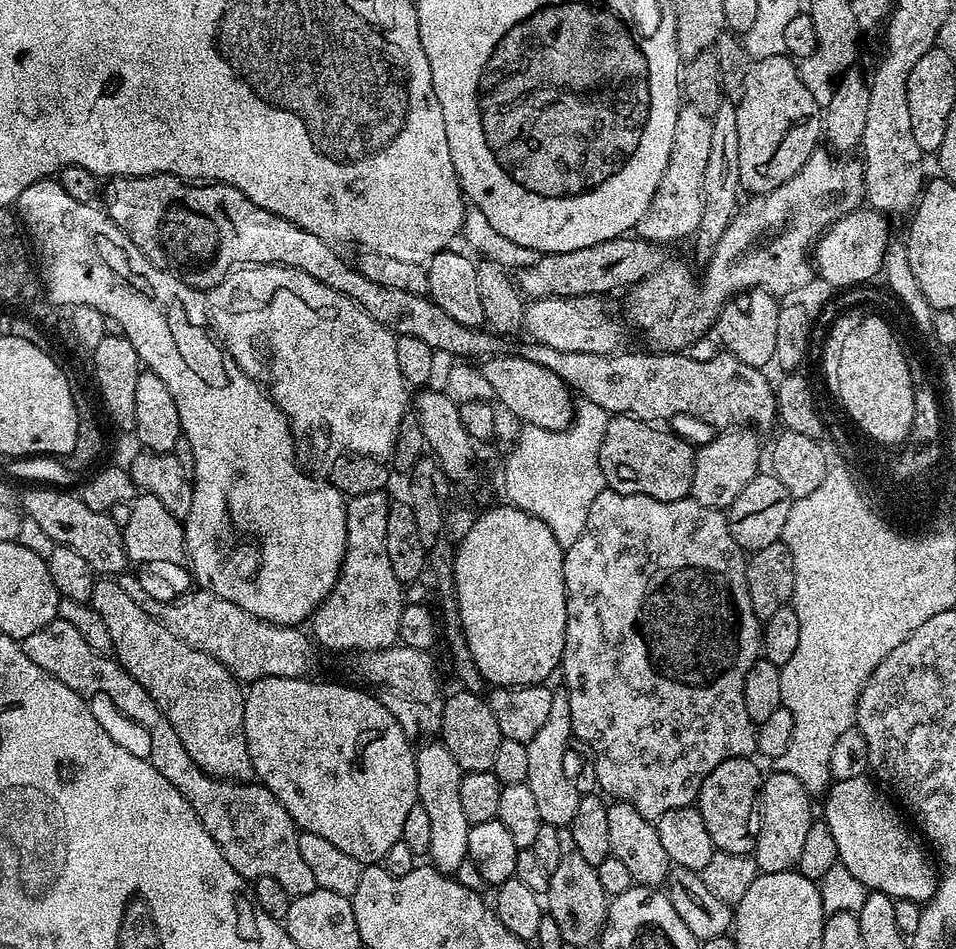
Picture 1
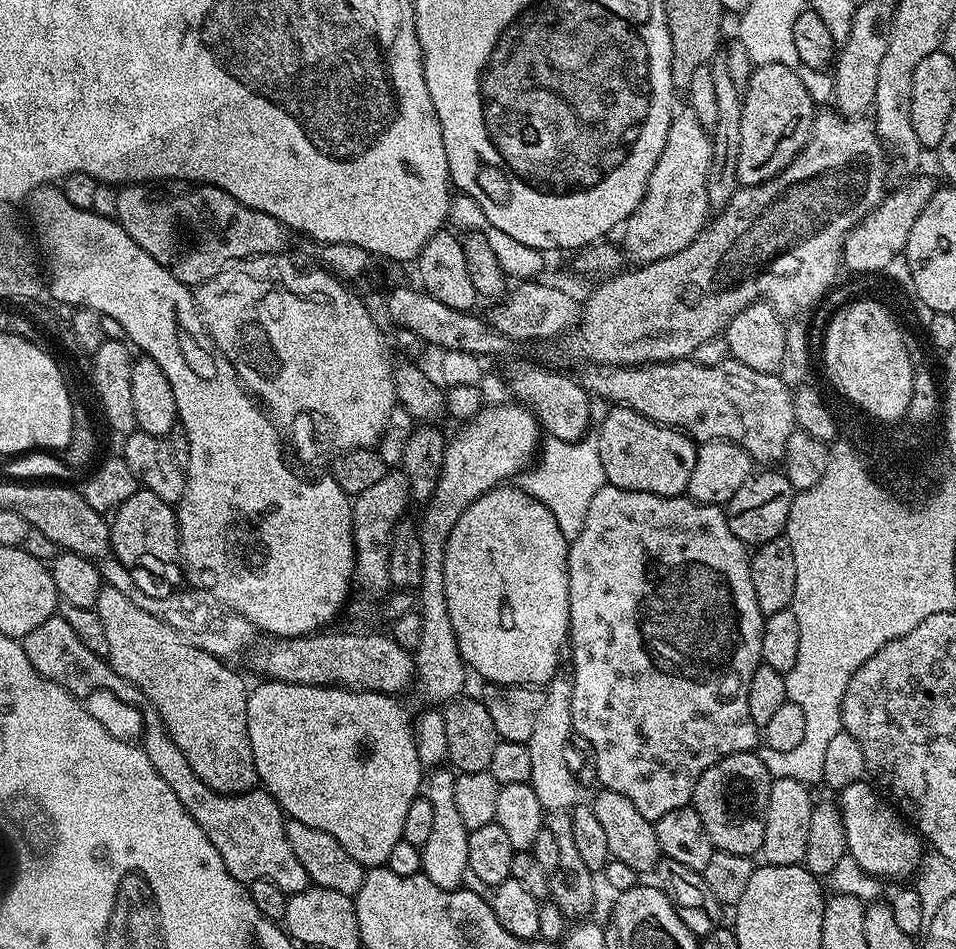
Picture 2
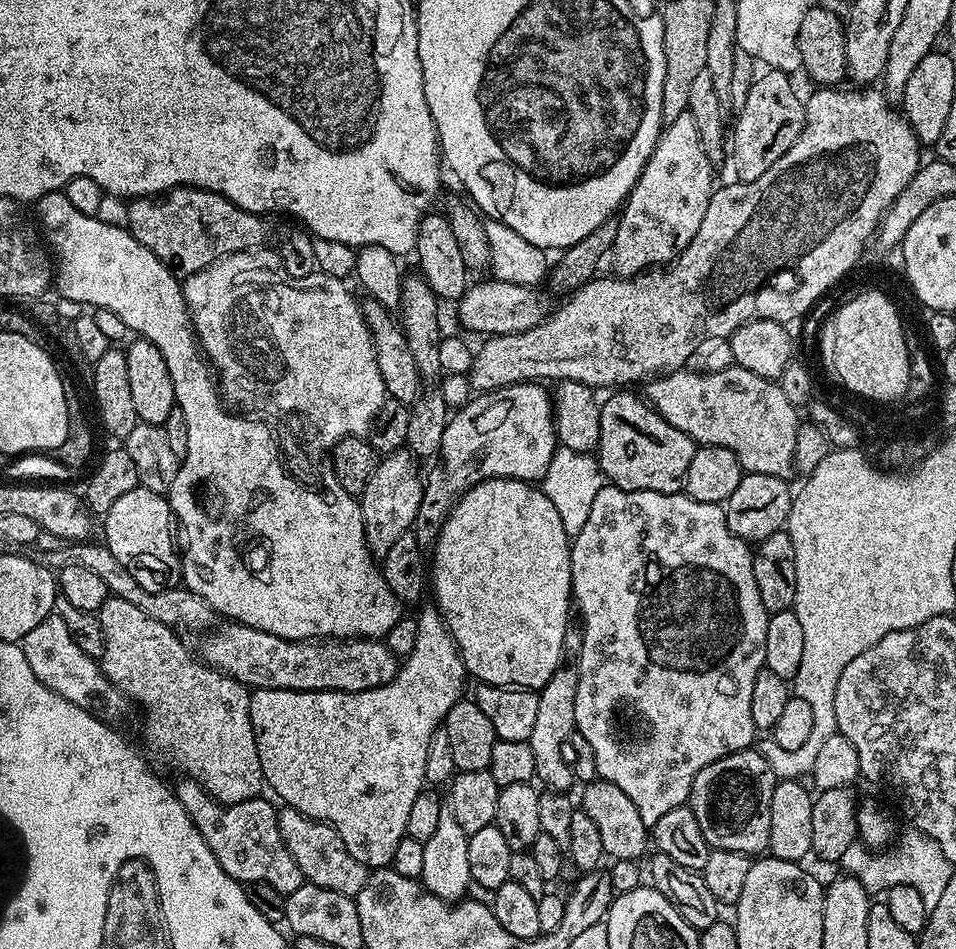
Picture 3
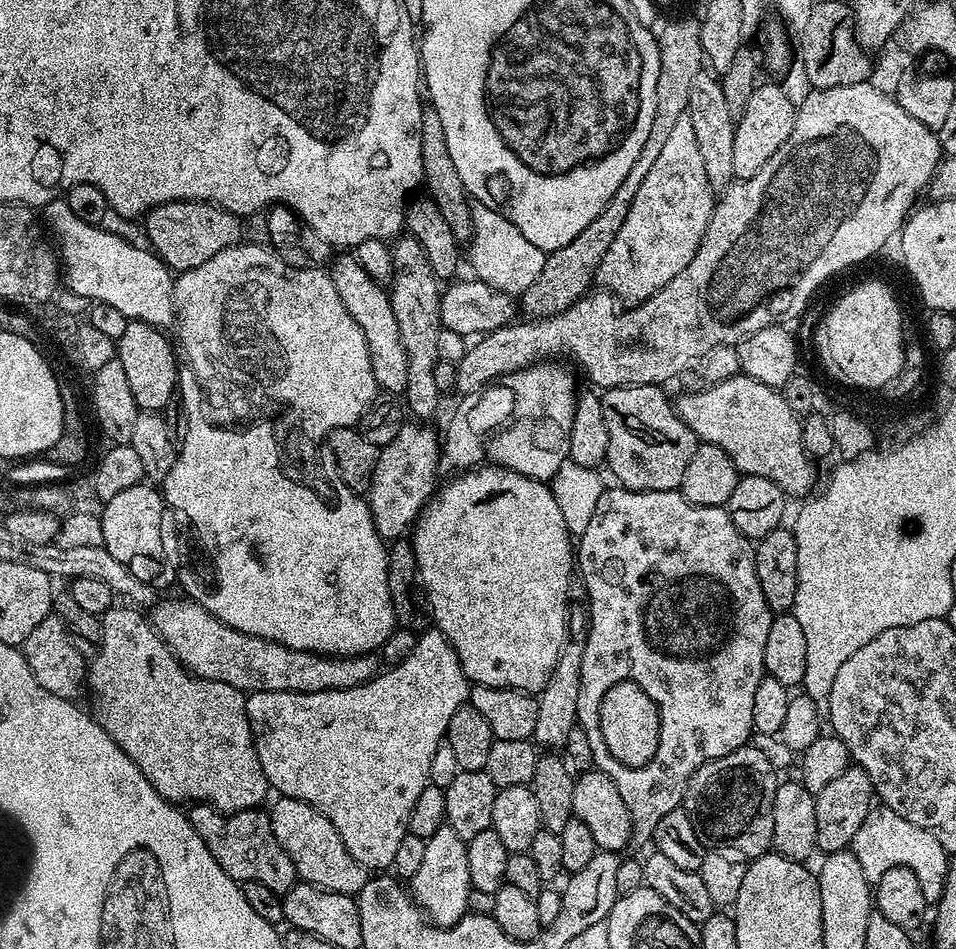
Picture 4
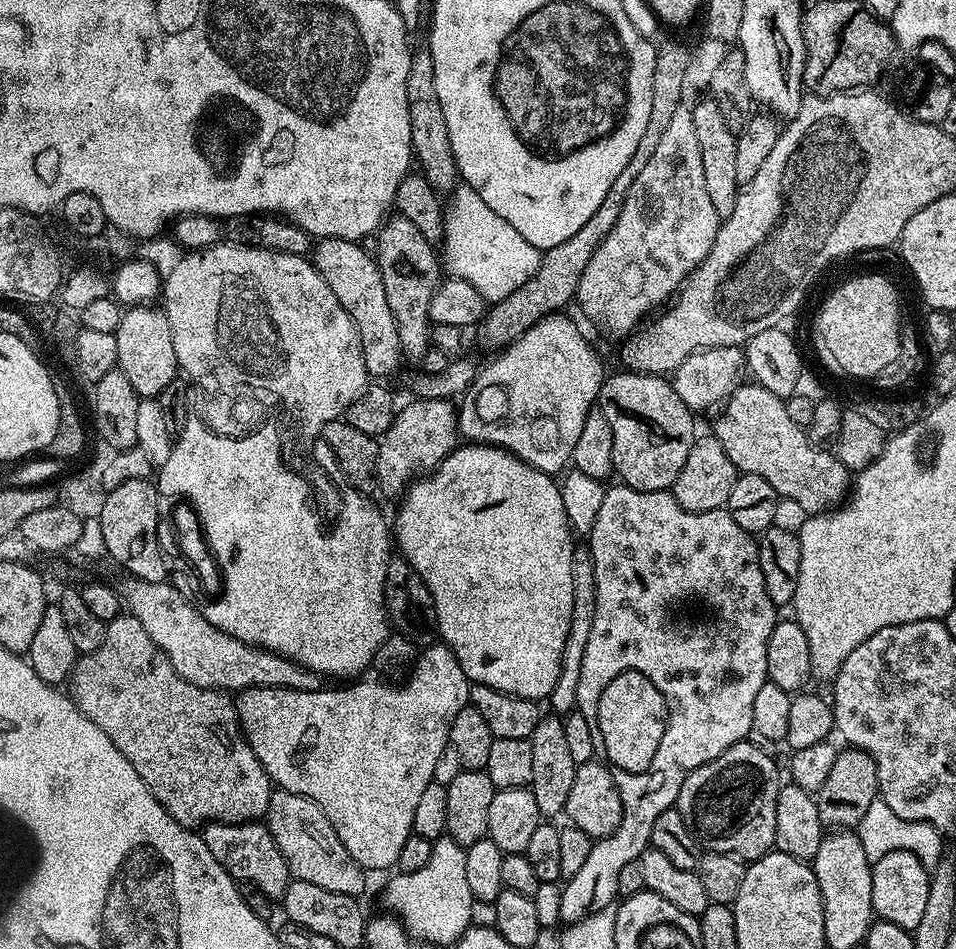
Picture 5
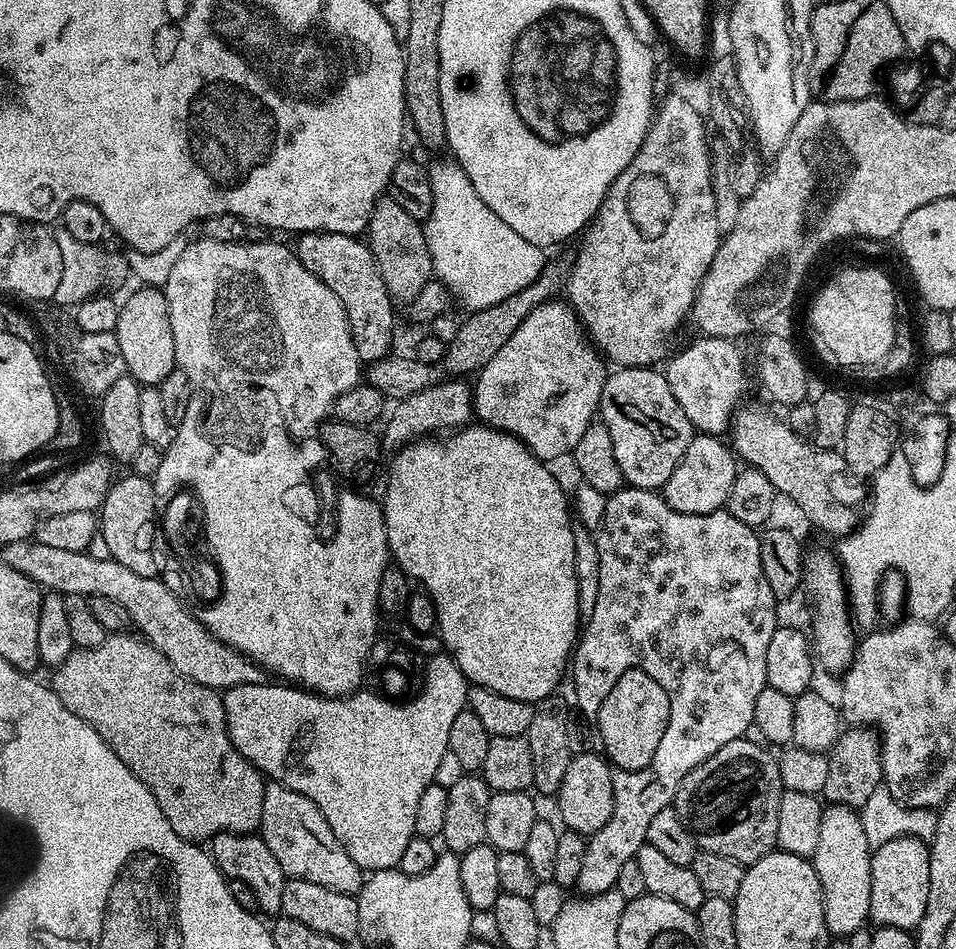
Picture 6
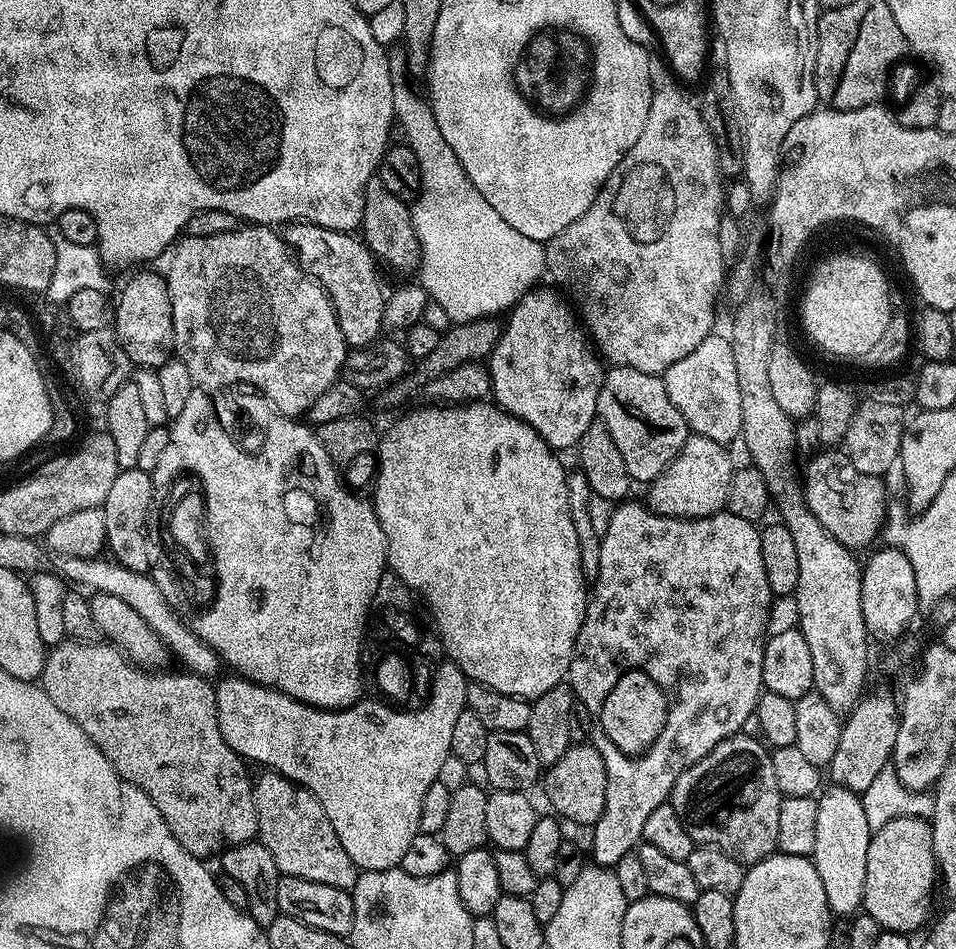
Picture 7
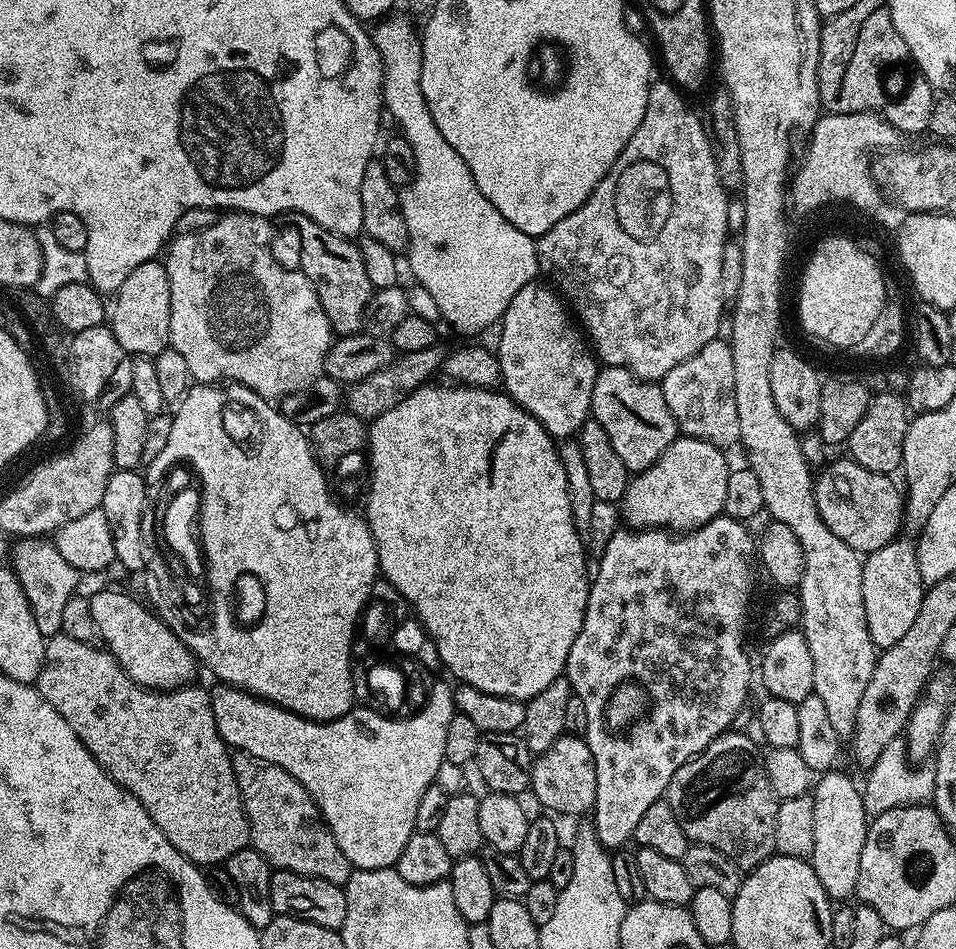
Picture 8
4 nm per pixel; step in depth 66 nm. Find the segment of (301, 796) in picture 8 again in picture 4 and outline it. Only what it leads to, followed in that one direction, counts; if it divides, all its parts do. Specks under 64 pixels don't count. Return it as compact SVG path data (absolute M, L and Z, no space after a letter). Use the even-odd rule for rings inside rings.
M280 796L271 801L272 808L267 809L270 826L274 830L274 838L278 838L278 846L286 850L290 862L294 862L297 877L303 883L313 884L327 892L337 892L355 897L366 886L370 878L369 869L364 868L346 850L342 838L338 838L338 830L307 800Z

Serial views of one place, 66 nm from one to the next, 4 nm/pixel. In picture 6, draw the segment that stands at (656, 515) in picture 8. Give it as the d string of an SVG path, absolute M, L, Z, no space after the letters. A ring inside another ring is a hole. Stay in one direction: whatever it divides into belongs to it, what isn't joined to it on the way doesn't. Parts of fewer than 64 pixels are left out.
M693 435L690 446L686 446L686 454L682 454L678 466L674 466L674 474L670 474L662 489L665 502L674 510L682 514L710 514L727 505L730 486L734 486L738 471L738 460L731 447L722 441L720 436Z

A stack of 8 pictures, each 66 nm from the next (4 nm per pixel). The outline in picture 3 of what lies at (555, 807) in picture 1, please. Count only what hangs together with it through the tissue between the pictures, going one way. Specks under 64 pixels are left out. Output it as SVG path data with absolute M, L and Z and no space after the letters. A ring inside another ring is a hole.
M561 666L538 692L538 715L534 722L534 734L530 734L528 745L534 750L535 779L544 783L545 789L567 793L574 784L568 763L562 758L562 750L576 727L574 722L574 698L578 695L578 671L575 667Z

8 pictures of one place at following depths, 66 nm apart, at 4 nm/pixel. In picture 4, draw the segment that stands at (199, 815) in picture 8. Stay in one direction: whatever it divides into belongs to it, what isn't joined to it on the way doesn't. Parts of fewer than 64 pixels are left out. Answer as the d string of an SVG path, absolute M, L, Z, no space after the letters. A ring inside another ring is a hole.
M113 606L104 613L102 617L102 646L98 650L98 654L91 657L86 668L87 687L90 692L96 695L95 719L99 720L100 725L106 730L106 734L110 734L110 738L114 738L116 745L135 762L138 770L142 770L142 774L150 782L150 786L154 786L154 790L158 790L158 794L162 794L162 798L166 798L172 804L177 806L208 804L211 808L218 809L219 812L227 813L260 808L263 805L263 800L269 799L270 785L262 770L262 762L258 762L256 746L252 743L252 727L246 714L245 693L239 692L234 686L226 686L226 682L204 680L200 676L193 676L192 673L187 672L178 662L176 655L166 646L163 638L153 628L151 619L145 613L143 616L140 613L143 611L139 607L124 607L128 608Z

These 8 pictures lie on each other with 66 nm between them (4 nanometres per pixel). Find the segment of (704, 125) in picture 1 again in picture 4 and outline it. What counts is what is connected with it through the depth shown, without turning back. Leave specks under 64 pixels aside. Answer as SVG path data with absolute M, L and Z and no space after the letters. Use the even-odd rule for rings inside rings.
M686 114L678 118L674 131L666 137L658 158L654 158L654 166L650 166L650 174L642 178L630 214L626 214L618 238L606 250L606 258L602 258L599 283L604 283L601 285L625 305L641 304L690 266L690 258L694 258L706 234L713 207L714 191L698 155L694 126L690 126Z

